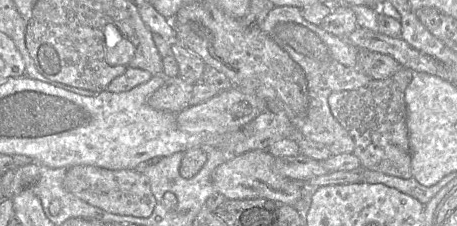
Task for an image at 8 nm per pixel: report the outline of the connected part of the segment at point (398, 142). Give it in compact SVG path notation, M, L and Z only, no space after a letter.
M402 67L389 78L371 80L367 85L357 90L337 91L328 97L328 104L332 115L349 132L354 140L354 155L360 160L362 168L403 179L413 177L405 91L414 75L415 72L413 70Z

